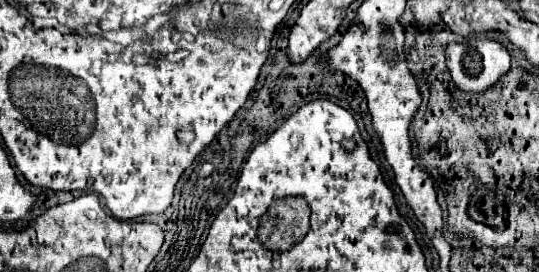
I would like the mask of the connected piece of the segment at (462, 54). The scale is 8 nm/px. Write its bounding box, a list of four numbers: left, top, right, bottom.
[446,36,510,94]

